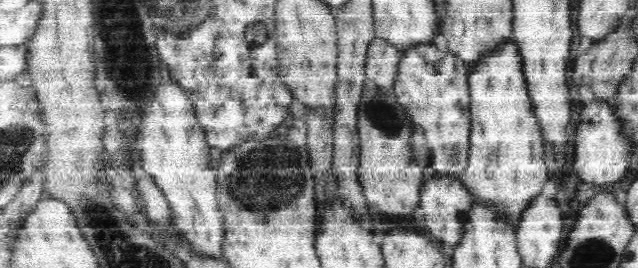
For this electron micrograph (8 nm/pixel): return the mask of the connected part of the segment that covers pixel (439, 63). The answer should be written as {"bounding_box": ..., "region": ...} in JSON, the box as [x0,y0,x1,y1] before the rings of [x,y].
{"bounding_box":[392,43,471,179],"region":[[[434,43],[416,46],[402,56],[392,91],[395,92],[397,100],[404,106],[404,111],[413,123],[411,147],[414,149],[415,161],[421,168],[434,169],[436,175],[454,176],[458,179],[468,165],[471,144],[470,75],[459,57],[450,50],[440,51]]]}

